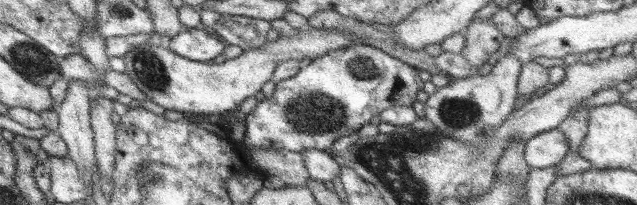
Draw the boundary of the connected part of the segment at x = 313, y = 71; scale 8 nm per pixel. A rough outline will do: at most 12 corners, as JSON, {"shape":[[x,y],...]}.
{"shape":[[368,45],[315,57],[245,116],[243,147],[329,151],[413,66]]}

